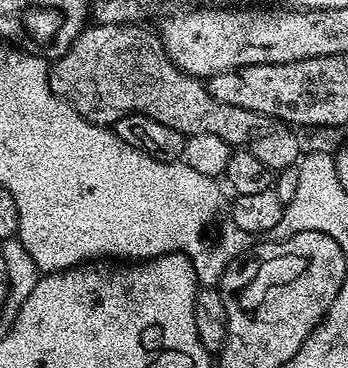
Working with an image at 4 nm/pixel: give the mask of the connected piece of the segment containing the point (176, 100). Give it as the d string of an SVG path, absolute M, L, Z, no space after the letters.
M146 26L84 27L67 52L50 64L53 93L81 117L100 125L114 125L126 115L144 115L169 125L169 129L177 129L185 137L213 133L213 137L232 145L250 144L268 126L266 115L217 101L194 75L186 75L173 65L158 34L143 27Z

